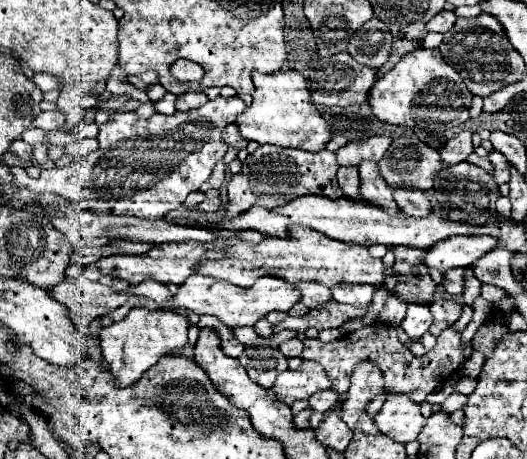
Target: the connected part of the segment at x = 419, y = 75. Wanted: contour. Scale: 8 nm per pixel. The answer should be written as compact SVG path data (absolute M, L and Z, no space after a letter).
M417 49L407 53L369 93L369 103L377 119L429 133L443 133L465 123L469 119L471 99L473 93L463 85L461 75L443 61L439 49Z

